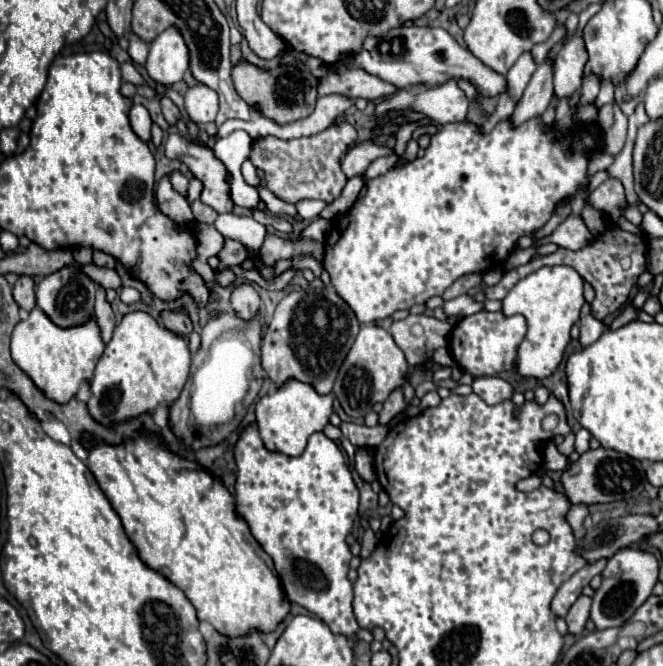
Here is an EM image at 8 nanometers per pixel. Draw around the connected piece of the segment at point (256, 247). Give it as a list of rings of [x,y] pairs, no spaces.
[[[224,213],[224,215],[218,215],[218,221],[214,223],[214,227],[220,231],[225,239],[236,239],[236,241],[246,245],[250,251],[250,261],[254,263],[256,269],[266,267],[260,261],[260,249],[262,249],[264,235],[266,235],[264,225],[256,223],[252,217],[240,217],[234,213]]]

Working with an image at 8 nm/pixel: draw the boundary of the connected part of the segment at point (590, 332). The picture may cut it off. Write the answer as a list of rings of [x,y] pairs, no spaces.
[[[584,305],[580,315],[580,345],[590,347],[592,343],[596,343],[596,339],[600,339],[604,329],[604,323],[590,315],[590,305]]]

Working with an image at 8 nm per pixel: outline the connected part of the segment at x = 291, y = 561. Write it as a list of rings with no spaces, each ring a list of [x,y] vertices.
[[[252,423],[238,439],[234,457],[238,465],[236,511],[248,521],[252,535],[258,539],[262,549],[274,559],[286,597],[302,605],[312,615],[320,615],[320,619],[324,619],[324,623],[328,623],[328,627],[338,635],[348,635],[348,639],[356,637],[360,627],[352,615],[352,583],[348,581],[352,553],[346,545],[346,537],[352,531],[352,523],[358,513],[358,489],[342,451],[331,447],[331,440],[324,433],[314,433],[300,457],[274,453],[264,449],[256,425]]]

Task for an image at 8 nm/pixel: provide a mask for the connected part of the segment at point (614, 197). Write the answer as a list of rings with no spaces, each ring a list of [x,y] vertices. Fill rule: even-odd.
[[[606,179],[588,199],[588,203],[592,203],[596,209],[602,209],[606,215],[610,215],[610,221],[614,223],[616,217],[620,215],[620,205],[626,203],[624,199],[624,189],[620,185],[620,181],[616,179]]]

